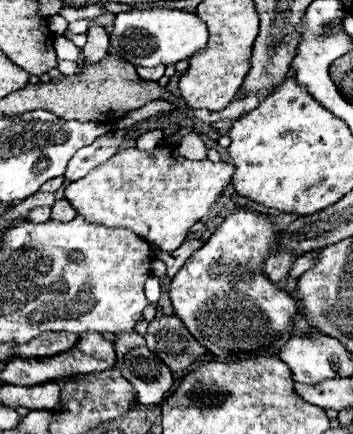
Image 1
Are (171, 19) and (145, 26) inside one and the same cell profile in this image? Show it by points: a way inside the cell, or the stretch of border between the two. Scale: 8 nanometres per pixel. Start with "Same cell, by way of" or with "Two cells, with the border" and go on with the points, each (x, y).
Same cell, by way of (158, 20)

